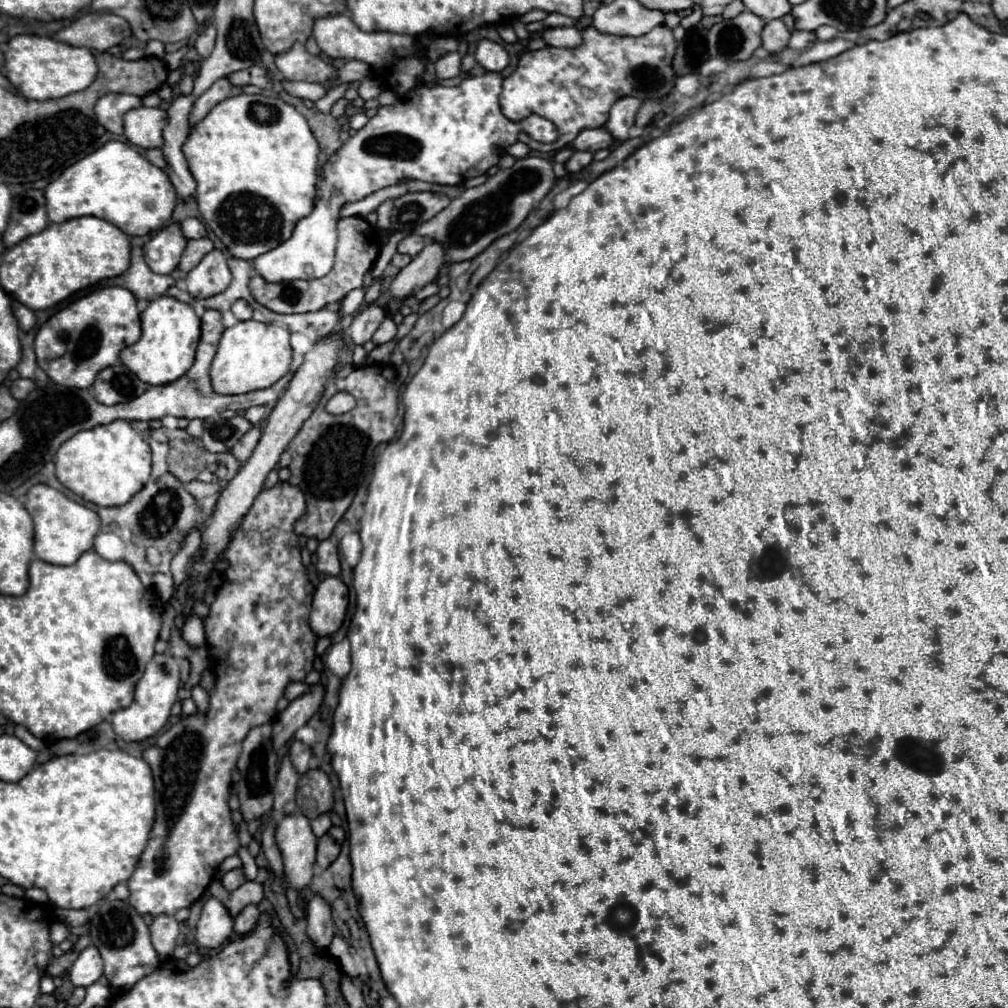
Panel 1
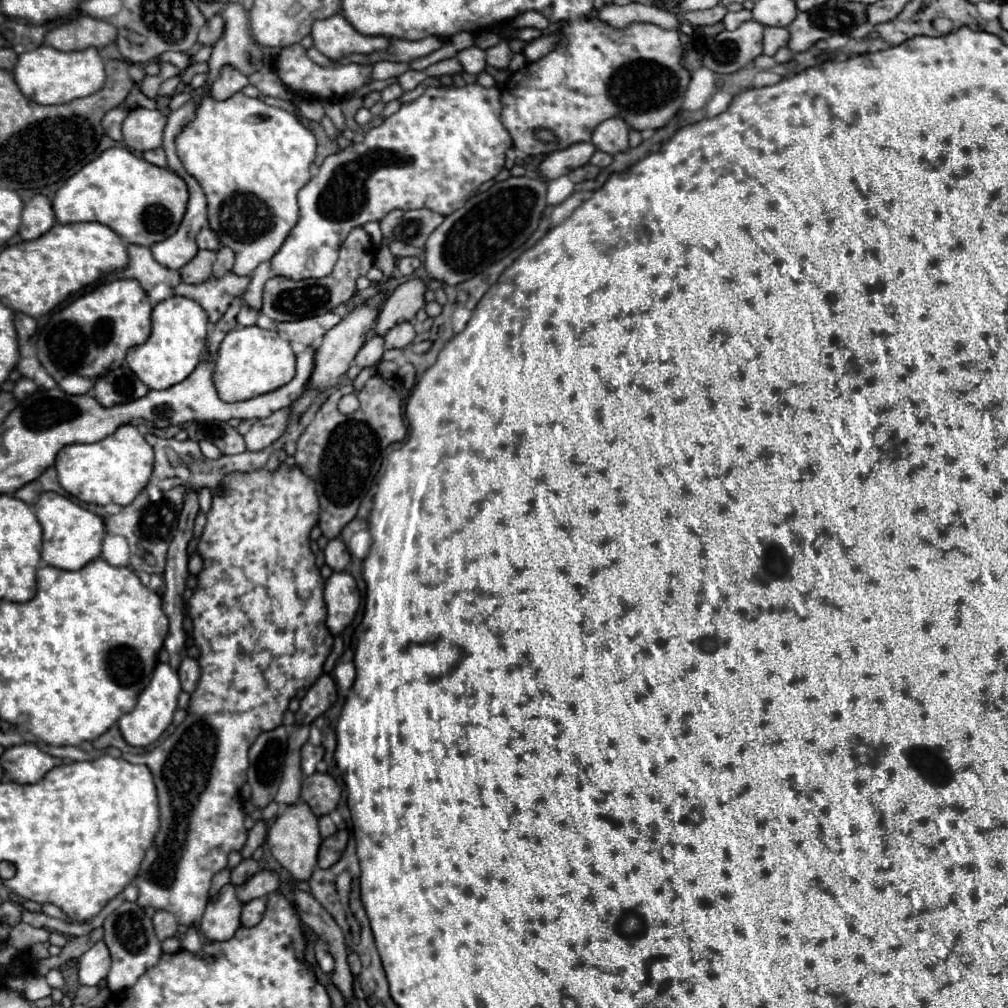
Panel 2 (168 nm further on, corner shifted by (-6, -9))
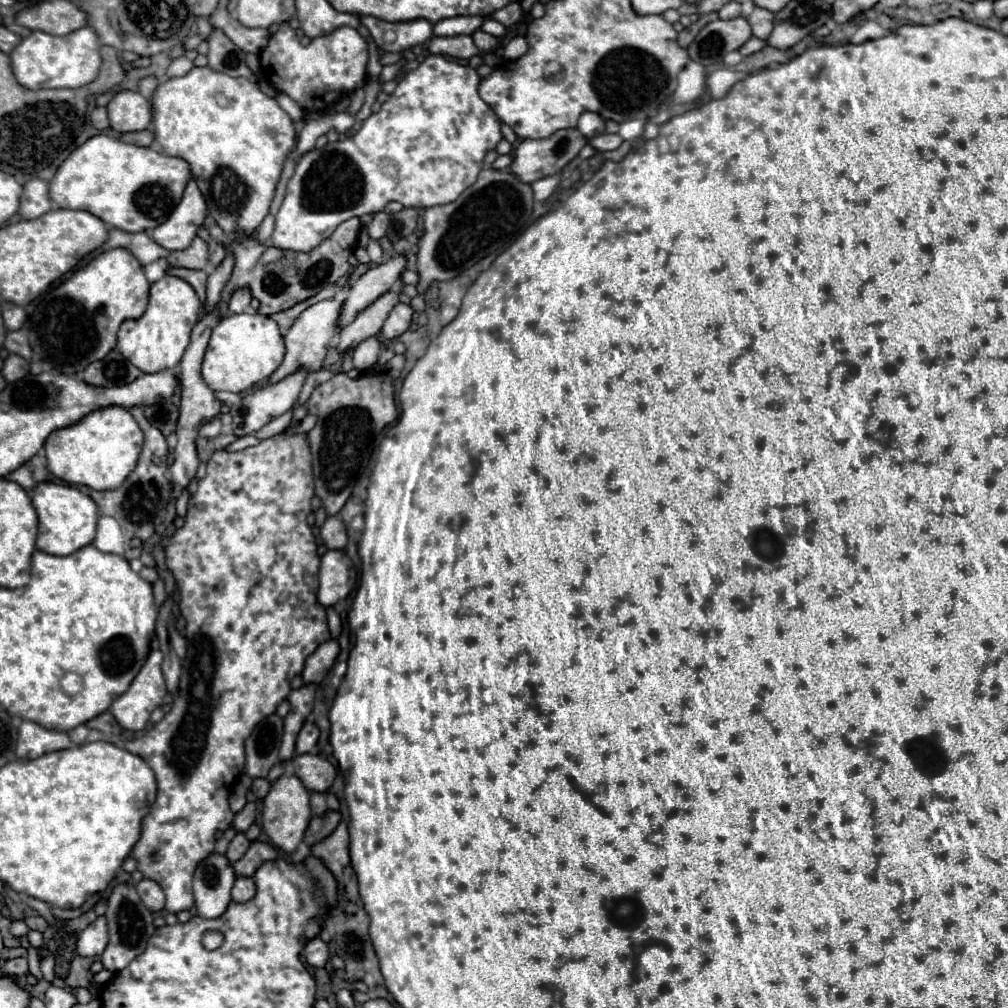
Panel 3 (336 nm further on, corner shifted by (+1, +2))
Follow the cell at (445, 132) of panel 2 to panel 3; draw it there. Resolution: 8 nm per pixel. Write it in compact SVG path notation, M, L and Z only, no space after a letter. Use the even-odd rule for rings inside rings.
M428 55L420 65L418 69L406 73L402 77L402 81L398 83L398 87L394 89L394 93L382 103L382 109L378 113L372 113L360 127L360 131L354 135L354 137L348 137L344 141L336 141L336 143L326 143L322 149L312 149L308 153L302 155L302 159L298 161L296 165L296 171L292 175L292 179L288 181L288 187L286 187L286 197L282 201L282 207L276 215L276 227L274 227L274 235L272 235L272 245L276 245L278 249L292 249L292 251L308 251L308 249L314 249L316 245L320 245L322 237L328 237L340 223L344 223L346 219L350 217L360 217L364 213L378 213L380 209L386 207L386 203L390 201L398 201L402 203L404 207L414 207L414 209L426 209L426 207L434 207L434 205L444 205L444 203L452 203L456 201L456 197L468 189L478 173L482 171L484 167L484 155L486 151L490 149L496 149L498 141L502 139L502 133L500 133L500 119L496 117L496 113L492 113L492 109L480 99L478 95L478 85L480 85L480 77L476 73L476 69L472 69L470 65L460 65L456 61L448 61L446 57L442 55Z

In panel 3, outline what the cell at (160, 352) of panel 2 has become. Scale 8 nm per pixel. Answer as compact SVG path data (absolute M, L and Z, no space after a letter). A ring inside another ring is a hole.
M164 275L162 279L152 283L150 303L144 315L138 319L128 319L120 325L116 349L144 373L174 369L180 363L184 349L188 347L192 327L198 323L200 315L202 315L202 303L198 301L192 285L188 285L180 277Z

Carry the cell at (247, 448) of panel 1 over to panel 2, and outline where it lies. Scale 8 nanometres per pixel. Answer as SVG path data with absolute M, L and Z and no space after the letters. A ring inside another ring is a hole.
M281 408L279 412L273 412L271 416L263 420L255 420L251 430L245 434L245 444L249 452L259 452L271 446L275 440L279 440L287 428L289 422L289 408Z

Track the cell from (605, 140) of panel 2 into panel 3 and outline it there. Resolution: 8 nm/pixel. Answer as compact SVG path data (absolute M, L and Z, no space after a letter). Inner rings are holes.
M582 113L578 119L578 129L586 139L592 139L594 135L604 133L604 119L598 113Z

